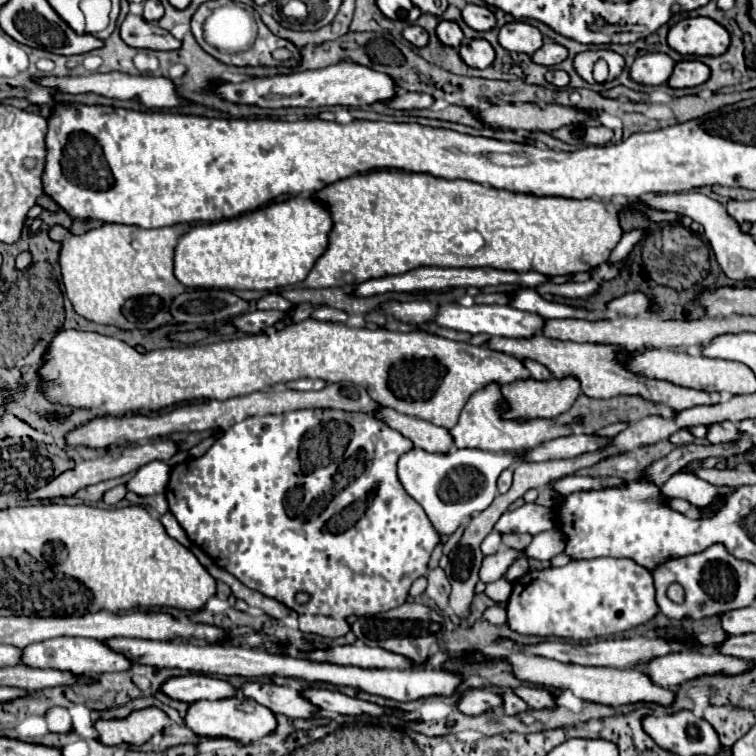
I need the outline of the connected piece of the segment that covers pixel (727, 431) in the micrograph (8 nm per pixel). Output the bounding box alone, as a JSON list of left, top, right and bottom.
[706,422,738,444]

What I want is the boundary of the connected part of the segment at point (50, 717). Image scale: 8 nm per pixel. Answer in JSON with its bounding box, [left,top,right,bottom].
[44,706,72,732]

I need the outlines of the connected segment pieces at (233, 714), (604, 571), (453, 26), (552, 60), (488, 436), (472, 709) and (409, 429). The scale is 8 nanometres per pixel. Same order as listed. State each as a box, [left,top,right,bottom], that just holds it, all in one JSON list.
[[184,696,276,742],[506,558,658,640],[436,20,462,48],[532,42,568,68],[450,384,574,452],[458,688,502,716],[372,406,452,452]]

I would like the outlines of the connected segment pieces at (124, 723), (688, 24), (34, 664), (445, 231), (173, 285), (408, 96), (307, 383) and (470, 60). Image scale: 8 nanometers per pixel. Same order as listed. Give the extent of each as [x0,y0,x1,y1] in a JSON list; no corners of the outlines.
[[94,708,168,746],[668,18,730,56],[20,638,132,674],[302,170,622,288],[50,224,188,330],[388,92,432,110],[286,378,326,390],[460,40,494,68]]

